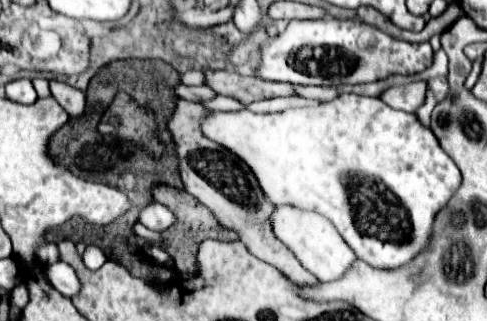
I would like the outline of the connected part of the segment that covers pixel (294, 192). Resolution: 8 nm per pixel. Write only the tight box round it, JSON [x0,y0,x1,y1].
[201,93,461,269]

